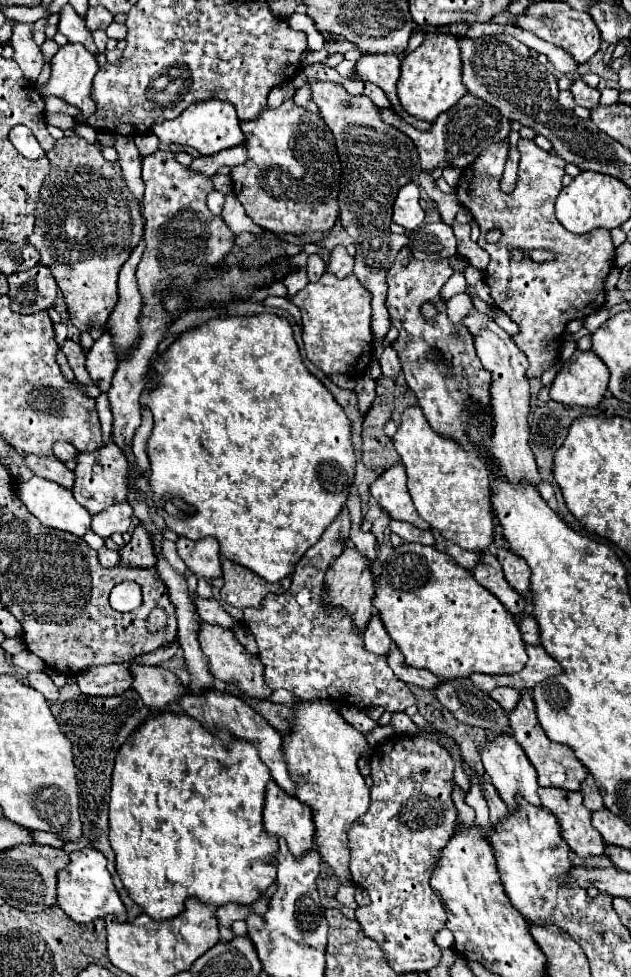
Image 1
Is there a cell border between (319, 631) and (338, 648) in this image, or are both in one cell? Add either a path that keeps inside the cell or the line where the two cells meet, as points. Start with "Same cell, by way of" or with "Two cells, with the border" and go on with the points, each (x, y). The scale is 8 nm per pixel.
Same cell, by way of (326, 641)

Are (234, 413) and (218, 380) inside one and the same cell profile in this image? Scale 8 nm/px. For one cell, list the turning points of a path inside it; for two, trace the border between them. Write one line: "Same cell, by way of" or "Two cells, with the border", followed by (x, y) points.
Same cell, by way of (234, 393)

